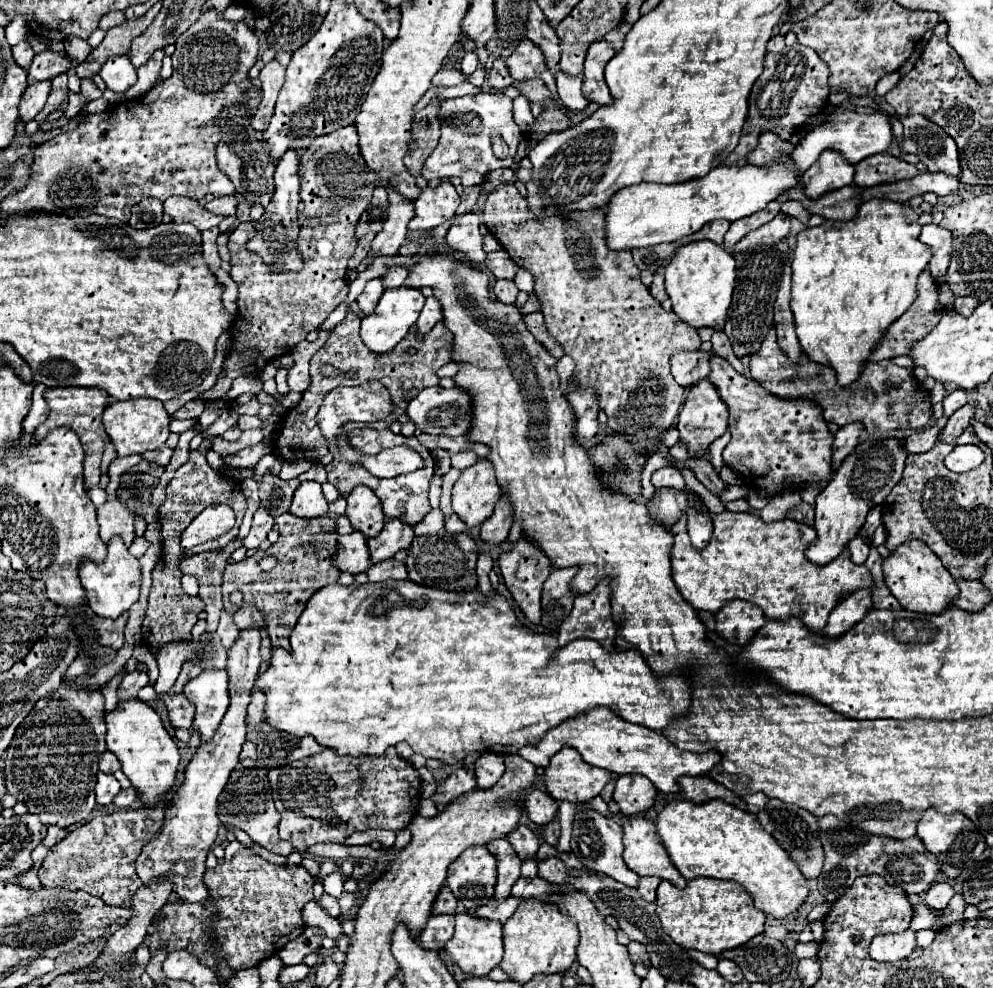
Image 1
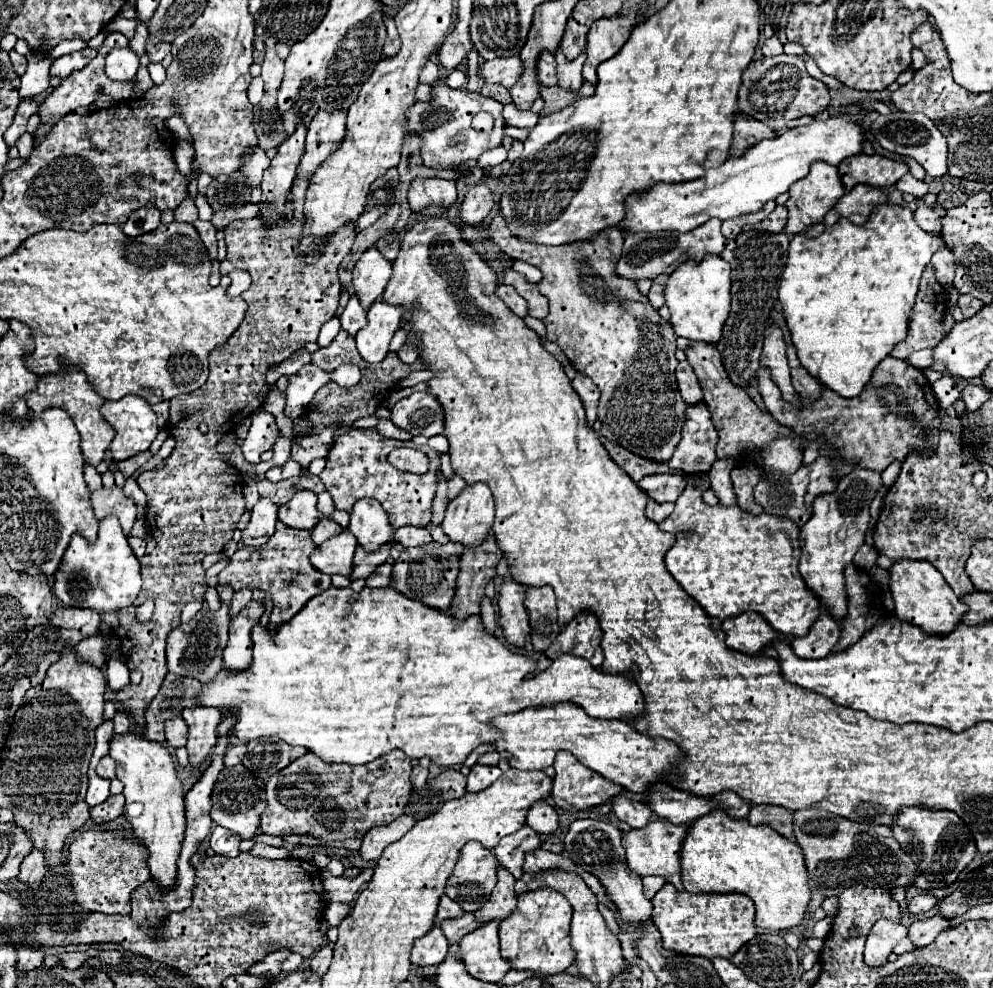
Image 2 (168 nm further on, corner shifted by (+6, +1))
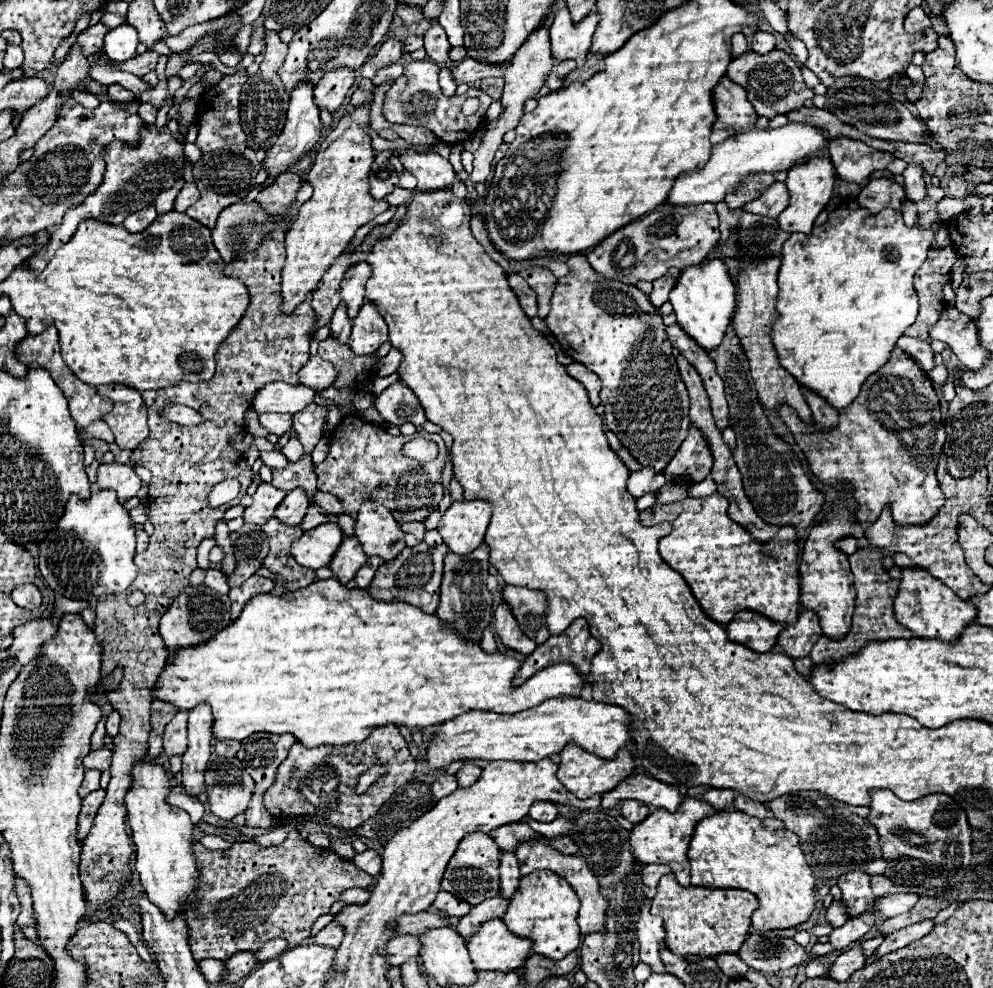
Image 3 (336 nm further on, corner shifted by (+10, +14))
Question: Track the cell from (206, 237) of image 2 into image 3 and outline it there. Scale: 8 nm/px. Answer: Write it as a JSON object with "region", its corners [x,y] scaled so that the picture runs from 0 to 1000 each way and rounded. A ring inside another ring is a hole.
{"region":[[[238,146],[238,148],[230,148],[230,150],[224,150],[220,154],[211,154],[211,156],[205,156],[197,166],[195,166],[195,182],[197,182],[197,188],[201,192],[201,202],[197,206],[193,206],[187,217],[191,221],[195,221],[197,225],[205,227],[207,231],[216,231],[218,229],[218,223],[220,223],[220,217],[244,202],[256,188],[258,188],[258,176],[262,174],[262,164],[258,162],[258,156],[254,150],[250,150],[248,146]]]}

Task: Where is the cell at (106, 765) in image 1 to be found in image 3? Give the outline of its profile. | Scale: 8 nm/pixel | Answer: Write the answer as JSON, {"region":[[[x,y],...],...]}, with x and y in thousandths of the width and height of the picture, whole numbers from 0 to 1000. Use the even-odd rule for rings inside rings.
{"region":[[[101,757],[101,759],[91,761],[91,763],[85,767],[85,775],[87,775],[87,777],[97,777],[97,779],[105,781],[105,779],[111,777],[111,769],[113,769],[113,759]]]}

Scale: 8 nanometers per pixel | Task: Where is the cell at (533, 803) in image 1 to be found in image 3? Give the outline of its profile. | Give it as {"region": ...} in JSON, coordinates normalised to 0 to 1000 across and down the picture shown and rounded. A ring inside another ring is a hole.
{"region":[[[542,810],[542,812],[538,812],[534,816],[534,824],[532,826],[542,830],[542,832],[556,832],[562,826],[562,820],[560,820],[560,816],[556,812],[544,812]]]}

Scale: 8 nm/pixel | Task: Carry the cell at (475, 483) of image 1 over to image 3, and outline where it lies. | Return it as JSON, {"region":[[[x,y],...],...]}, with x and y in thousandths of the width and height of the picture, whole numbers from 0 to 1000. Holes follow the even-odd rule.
{"region":[[[459,506],[445,520],[441,538],[457,561],[471,561],[485,551],[493,522],[491,506]]]}

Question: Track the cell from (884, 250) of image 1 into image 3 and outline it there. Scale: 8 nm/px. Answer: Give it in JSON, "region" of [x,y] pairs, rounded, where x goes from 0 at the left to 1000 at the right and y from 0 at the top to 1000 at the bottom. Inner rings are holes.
{"region":[[[868,211],[856,215],[852,221],[838,221],[832,227],[828,227],[824,233],[820,233],[818,237],[808,237],[808,235],[800,235],[792,247],[788,249],[788,269],[783,275],[783,289],[785,289],[785,298],[783,298],[783,308],[781,314],[785,318],[783,326],[777,332],[777,344],[785,362],[785,368],[804,385],[808,387],[812,393],[828,399],[828,403],[832,403],[840,413],[850,413],[854,411],[866,397],[868,387],[880,379],[894,362],[898,352],[902,350],[902,344],[910,338],[910,334],[920,328],[922,318],[924,318],[924,300],[922,294],[918,289],[918,279],[922,277],[922,273],[931,267],[935,253],[939,251],[941,239],[947,233],[949,225],[941,225],[937,231],[926,231],[926,229],[912,229],[908,223],[906,215],[900,213],[888,213],[886,217],[878,219],[878,217],[870,217]]]}

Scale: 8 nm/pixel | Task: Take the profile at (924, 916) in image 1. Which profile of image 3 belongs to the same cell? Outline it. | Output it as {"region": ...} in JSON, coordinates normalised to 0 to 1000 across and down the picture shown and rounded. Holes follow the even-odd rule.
{"region":[[[926,931],[926,933],[922,933],[922,935],[916,935],[916,937],[908,939],[908,941],[904,941],[904,943],[894,945],[894,947],[890,949],[888,957],[882,962],[882,970],[890,968],[890,966],[894,966],[894,964],[900,964],[900,962],[904,962],[904,960],[908,960],[908,957],[914,957],[916,953],[920,953],[920,951],[933,947],[939,939],[941,939],[941,931]]]}

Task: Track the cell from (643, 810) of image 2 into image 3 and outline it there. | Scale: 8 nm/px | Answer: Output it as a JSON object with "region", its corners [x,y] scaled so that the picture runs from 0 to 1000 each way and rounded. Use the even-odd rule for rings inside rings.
{"region":[[[630,810],[630,812],[626,812],[626,814],[624,814],[624,822],[626,822],[626,826],[628,826],[632,832],[636,832],[636,834],[647,832],[647,830],[651,828],[651,824],[655,824],[653,816],[647,814],[647,812],[640,812],[640,810]]]}

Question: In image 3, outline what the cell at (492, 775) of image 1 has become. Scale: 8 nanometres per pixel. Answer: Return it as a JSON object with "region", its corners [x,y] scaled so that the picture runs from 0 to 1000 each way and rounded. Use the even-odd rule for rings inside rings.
{"region":[[[467,771],[467,775],[459,781],[461,794],[463,794],[465,798],[467,798],[467,796],[475,796],[475,794],[481,789],[483,781],[485,781],[485,777],[483,777],[481,773],[477,773],[477,771]]]}

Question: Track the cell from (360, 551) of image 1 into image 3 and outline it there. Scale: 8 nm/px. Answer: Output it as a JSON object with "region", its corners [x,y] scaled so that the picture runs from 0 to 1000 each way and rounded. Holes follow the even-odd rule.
{"region":[[[328,528],[316,536],[306,538],[304,545],[294,551],[292,561],[298,565],[300,571],[318,577],[332,571],[344,547],[346,547],[344,534],[338,528]]]}

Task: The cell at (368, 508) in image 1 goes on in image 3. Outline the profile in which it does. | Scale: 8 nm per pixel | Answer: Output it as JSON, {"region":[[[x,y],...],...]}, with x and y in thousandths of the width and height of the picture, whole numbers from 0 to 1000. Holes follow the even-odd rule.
{"region":[[[367,506],[359,522],[359,545],[363,547],[371,563],[383,563],[387,567],[399,565],[407,551],[407,538],[395,524],[393,516],[379,506]]]}

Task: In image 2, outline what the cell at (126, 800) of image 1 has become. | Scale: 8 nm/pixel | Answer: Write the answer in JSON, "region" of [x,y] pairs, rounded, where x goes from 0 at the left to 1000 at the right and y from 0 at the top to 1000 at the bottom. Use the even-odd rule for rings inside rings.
{"region":[[[123,803],[121,805],[111,805],[105,813],[91,819],[91,827],[93,827],[95,833],[103,835],[103,833],[109,833],[109,831],[121,827],[123,817],[125,817],[125,805]]]}

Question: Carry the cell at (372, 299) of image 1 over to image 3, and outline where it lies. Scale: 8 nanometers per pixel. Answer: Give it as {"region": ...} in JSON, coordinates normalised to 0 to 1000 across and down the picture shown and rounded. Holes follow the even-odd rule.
{"region":[[[340,308],[338,316],[334,320],[334,326],[332,326],[334,340],[338,340],[342,346],[350,346],[352,332],[354,332],[354,324],[352,324],[352,320],[348,316],[348,310],[346,308]]]}

